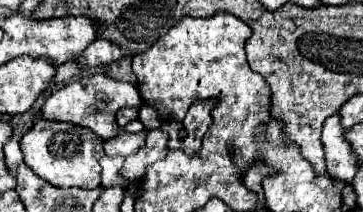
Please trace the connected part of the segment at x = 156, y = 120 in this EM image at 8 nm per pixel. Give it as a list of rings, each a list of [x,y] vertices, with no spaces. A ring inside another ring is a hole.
[[[147,104],[141,106],[141,110],[139,110],[139,120],[141,120],[149,130],[161,126],[161,118],[155,114],[155,108],[151,108],[151,106],[147,106]]]

